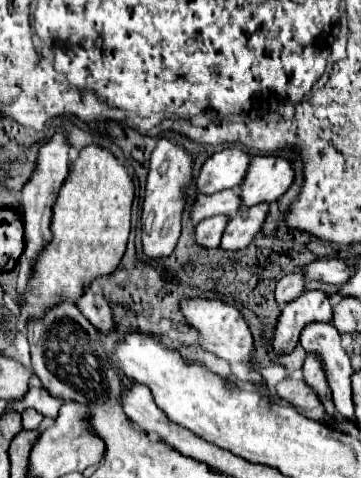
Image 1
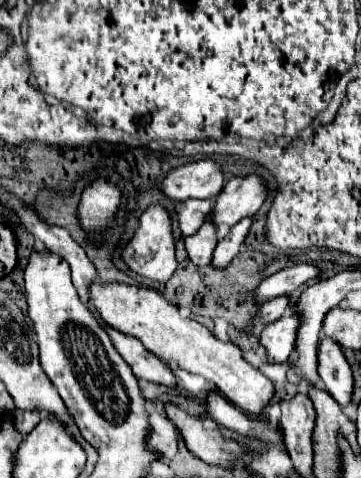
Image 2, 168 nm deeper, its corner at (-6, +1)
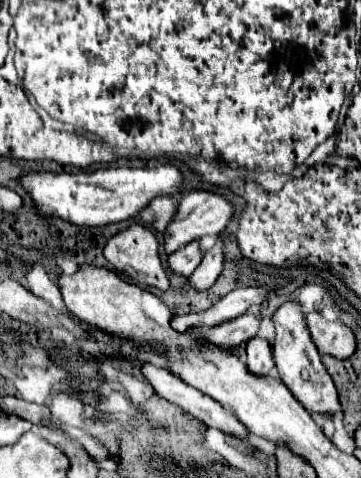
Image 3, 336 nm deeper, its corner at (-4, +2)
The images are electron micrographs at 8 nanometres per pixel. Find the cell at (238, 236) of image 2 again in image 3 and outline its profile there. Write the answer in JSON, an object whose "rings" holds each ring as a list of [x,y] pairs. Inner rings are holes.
{"rings":[[[218,240],[218,244],[204,254],[200,266],[190,274],[188,278],[190,286],[198,292],[206,292],[220,276],[222,266],[224,266],[224,250],[222,250],[222,240]]]}

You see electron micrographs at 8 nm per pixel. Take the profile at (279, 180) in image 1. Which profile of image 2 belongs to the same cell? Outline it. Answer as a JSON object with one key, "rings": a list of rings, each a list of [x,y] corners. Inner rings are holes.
{"rings":[[[256,173],[232,177],[216,197],[210,221],[216,225],[236,225],[244,217],[254,217],[268,197],[264,179]]]}

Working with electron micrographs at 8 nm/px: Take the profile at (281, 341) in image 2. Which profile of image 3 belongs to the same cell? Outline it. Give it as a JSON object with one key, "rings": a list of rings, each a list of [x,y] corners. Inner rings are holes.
{"rings":[[[252,338],[248,342],[248,346],[246,346],[246,352],[248,352],[246,368],[248,368],[250,374],[266,376],[270,372],[270,368],[274,366],[274,362],[272,362],[272,346],[266,340]]]}

